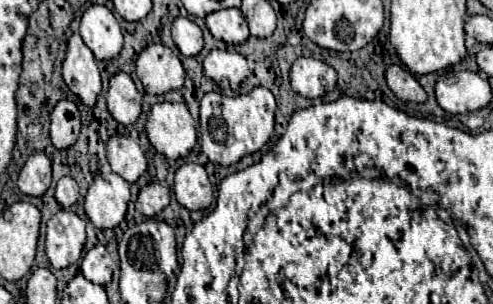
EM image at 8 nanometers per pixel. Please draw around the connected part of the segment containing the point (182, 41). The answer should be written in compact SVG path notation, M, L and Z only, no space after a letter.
M177 17L173 21L171 33L173 33L173 41L177 43L177 47L183 55L191 57L203 49L203 35L195 21L191 21L187 17Z

